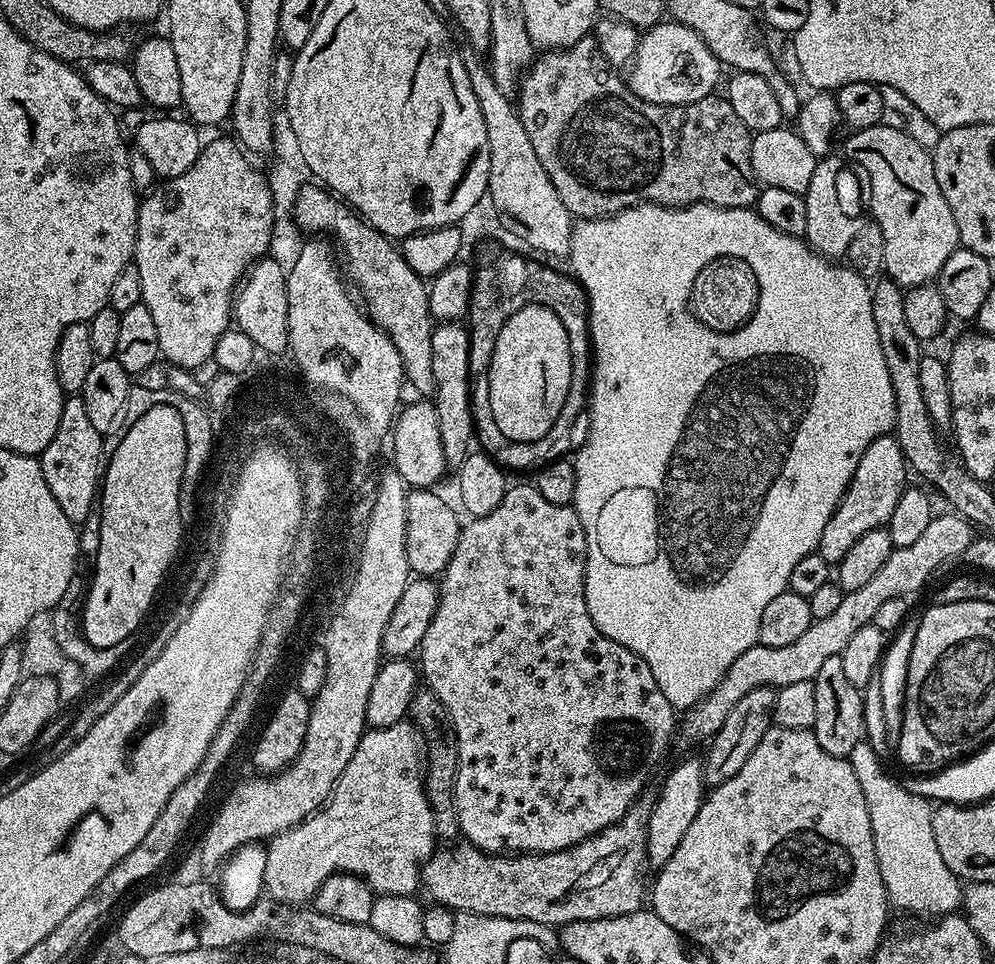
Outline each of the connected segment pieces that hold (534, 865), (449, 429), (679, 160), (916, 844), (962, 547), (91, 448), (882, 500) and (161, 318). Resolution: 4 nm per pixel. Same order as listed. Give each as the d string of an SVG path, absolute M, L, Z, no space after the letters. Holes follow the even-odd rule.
M645 794L640 797L639 800L633 804L632 809L624 815L624 819L620 821L618 824L612 824L606 830L602 830L596 836L591 836L590 838L586 838L582 842L578 842L573 848L567 848L566 850L558 850L557 852L537 852L535 854L493 854L491 852L484 852L481 848L476 848L475 845L469 844L467 842L460 842L457 843L455 846L457 848L452 848L449 852L443 852L443 850L437 850L433 852L431 858L424 864L422 869L422 884L423 887L426 889L428 887L428 892L430 895L433 896L435 903L437 905L444 905L445 908L451 909L452 912L473 912L474 914L482 914L483 916L501 916L502 918L510 918L511 920L529 920L530 922L542 922L546 924L550 924L553 926L563 926L565 924L572 924L575 920L601 920L603 916L625 916L626 914L630 914L631 912L638 912L641 911L642 905L640 904L643 902L645 903L646 900L646 880L644 884L644 868L646 869L646 861L648 858L648 823L650 822L650 814L652 813L652 802L653 797L651 795Z
M440 322L432 329L432 357L434 358L434 403L438 414L438 430L442 434L442 454L449 469L459 469L468 457L474 440L472 418L472 390L470 387L470 342L468 329L460 322Z
M592 34L581 36L574 41L569 48L557 48L545 51L533 59L523 80L520 81L518 93L518 115L526 126L526 134L530 134L530 143L534 146L534 154L538 154L538 162L542 162L542 170L554 182L554 190L558 190L558 198L571 212L573 217L586 220L595 220L614 212L620 212L623 208L632 208L638 203L662 204L666 208L686 208L689 204L713 204L719 208L752 208L756 202L758 181L752 175L750 166L750 136L746 126L742 126L738 114L734 114L734 106L723 95L713 94L702 98L698 102L689 104L651 104L645 100L639 100L628 89L627 83L615 76L615 71L610 70L609 64L603 54L600 53L599 44ZM728 128L732 128L732 141L727 144Z
M868 742L854 746L854 750L846 758L854 766L854 775L862 782L862 794L866 794L866 806L870 810L870 822L874 834L874 850L878 858L878 866L882 874L882 882L886 886L889 905L893 909L901 908L904 912L913 912L916 916L932 916L939 918L955 913L962 904L961 881L942 862L942 854L938 854L938 842L934 842L934 826L932 825L933 805L918 794L904 788L899 779L884 773L880 760Z
M955 514L933 515L925 531L910 546L893 547L890 558L878 569L878 574L860 587L857 592L846 592L841 604L827 618L813 620L810 630L801 634L790 646L766 646L759 642L746 654L734 660L734 666L720 680L720 685L706 698L702 698L693 708L683 713L678 724L678 732L688 740L704 740L716 735L726 722L726 714L734 710L734 705L750 690L759 688L781 688L790 682L815 681L819 668L826 658L834 658L846 650L846 642L854 638L854 633L862 626L872 623L875 612L889 598L912 598L912 595L943 566L947 560L960 558L974 539L973 525Z
M72 394L62 406L62 418L58 421L54 439L38 457L42 478L46 478L50 494L54 494L54 502L62 506L62 514L66 514L66 518L70 518L70 522L77 526L84 523L98 504L98 493L102 488L102 465L106 460L103 440L104 437L90 423L83 395Z
M895 435L879 436L877 440L870 442L870 446L866 446L866 454L862 454L858 470L854 470L854 478L848 483L830 522L826 522L826 530L822 530L818 551L822 558L826 558L828 565L839 565L840 560L846 558L846 550L850 550L850 546L854 546L854 542L858 542L862 534L887 525L909 483L908 476L910 477L910 469L904 463L904 455Z
M235 139L212 140L209 144L207 141L201 147L194 166L190 166L190 170L186 170L186 174L178 174L178 178L173 180L165 179L159 186L153 187L150 194L145 195L139 201L136 209L134 263L138 266L138 274L142 278L142 303L147 306L150 315L154 317L154 326L158 326L158 346L161 357L189 370L195 370L208 360L213 359L218 340L233 323L234 293L237 291L238 285L249 275L249 269L255 262L269 255L273 226L271 190L267 175L263 171L260 173L251 162L253 163L249 153L245 152Z

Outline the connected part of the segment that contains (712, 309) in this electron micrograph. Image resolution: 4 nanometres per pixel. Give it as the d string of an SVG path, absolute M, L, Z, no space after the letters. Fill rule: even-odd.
M718 255L707 261L692 278L688 295L684 297L684 308L698 329L705 329L715 336L722 336L723 334L730 336L736 330L734 328L734 308L728 308L728 300L732 300L732 296L738 296L740 310L742 310L736 316L742 316L742 320L746 320L748 314L756 316L758 290L754 286L752 273L748 271L746 262L733 255ZM734 286L738 286L738 290L734 290ZM724 296L726 296L726 300L722 300Z

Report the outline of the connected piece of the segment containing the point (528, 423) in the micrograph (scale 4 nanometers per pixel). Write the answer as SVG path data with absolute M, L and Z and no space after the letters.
M526 305L511 314L498 330L494 354L486 373L491 413L498 427L514 442L534 442L553 426L568 397L571 354L566 326L544 305Z

